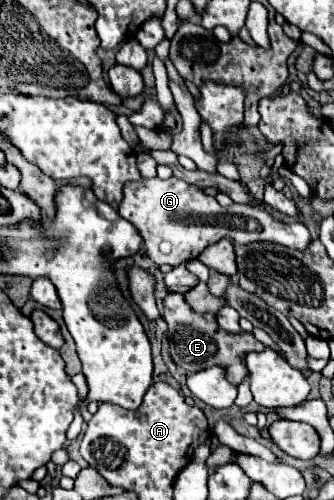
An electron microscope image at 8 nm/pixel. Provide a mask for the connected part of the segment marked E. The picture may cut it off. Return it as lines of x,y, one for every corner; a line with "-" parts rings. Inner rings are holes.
169,294
165,298
165,308
163,308
163,318
169,324
169,352
173,362
183,366
189,374
209,368
209,366
225,366
229,368
229,382
235,386
243,380
248,370
246,370
245,357
247,352
261,352
265,346
255,340
253,334
239,334
233,336
229,332
223,332
217,328
215,316
213,314
195,314
189,310
189,306
183,300
183,294

